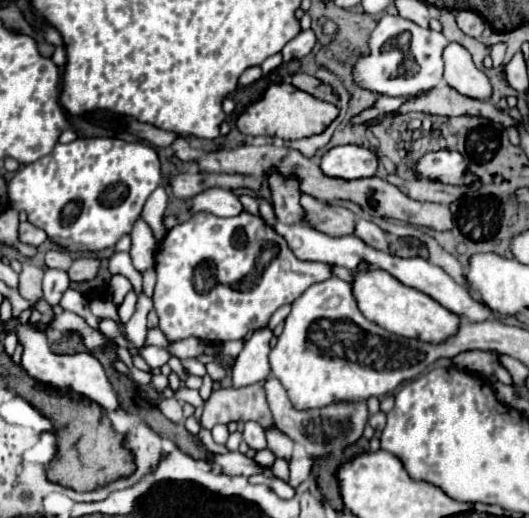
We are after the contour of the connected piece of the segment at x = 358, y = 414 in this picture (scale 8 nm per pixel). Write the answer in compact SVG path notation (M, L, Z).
M269 375L265 379L265 397L267 397L267 405L269 405L271 413L273 413L275 425L285 435L289 435L293 441L301 443L311 457L329 455L333 451L341 451L347 445L355 443L363 435L363 427L365 427L365 423L369 419L365 403L357 403L357 405L327 405L325 409L297 411L297 409L293 409L293 405L289 405L289 397L287 397L283 385L273 375Z

